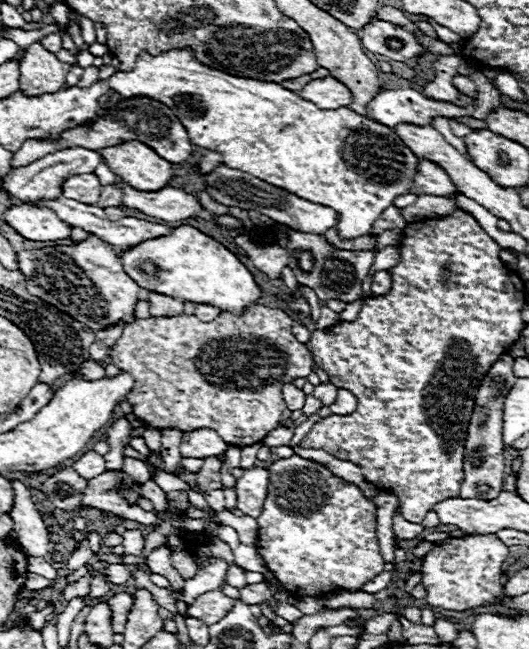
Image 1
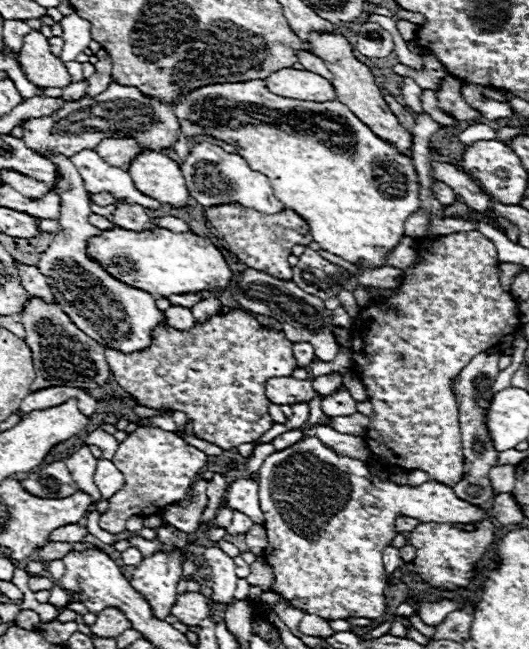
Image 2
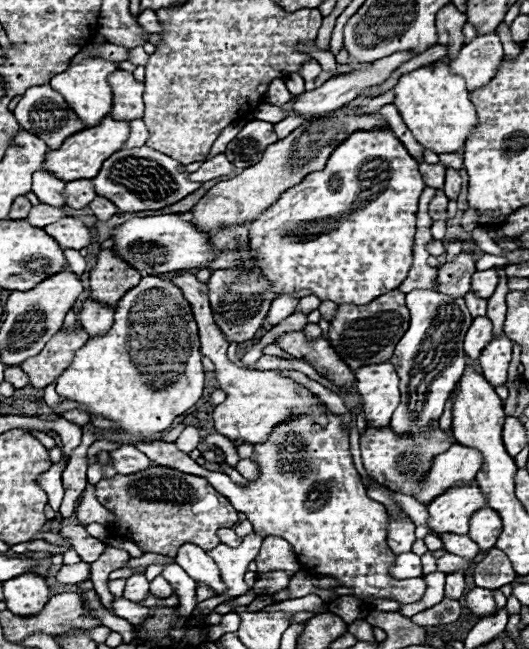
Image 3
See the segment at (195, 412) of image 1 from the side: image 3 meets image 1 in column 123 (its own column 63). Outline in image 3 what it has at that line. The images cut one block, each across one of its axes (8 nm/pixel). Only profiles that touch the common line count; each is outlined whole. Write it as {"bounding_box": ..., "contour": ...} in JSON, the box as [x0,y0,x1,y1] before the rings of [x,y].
{"bounding_box":[22,324,86,388],"contour":[[[76,324],[70,332],[58,332],[40,354],[34,358],[28,358],[22,362],[22,370],[28,374],[30,384],[36,388],[46,388],[54,382],[56,376],[60,376],[68,366],[70,360],[74,360],[74,352],[86,344],[86,332]]]}

